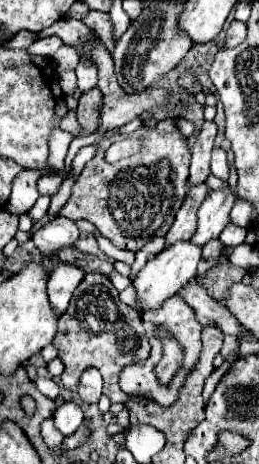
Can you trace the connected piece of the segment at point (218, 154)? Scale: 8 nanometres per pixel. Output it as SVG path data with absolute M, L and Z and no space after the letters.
M222 148L212 150L212 174L218 176L224 182L228 180L230 168L228 168L228 162L226 162L226 152Z

